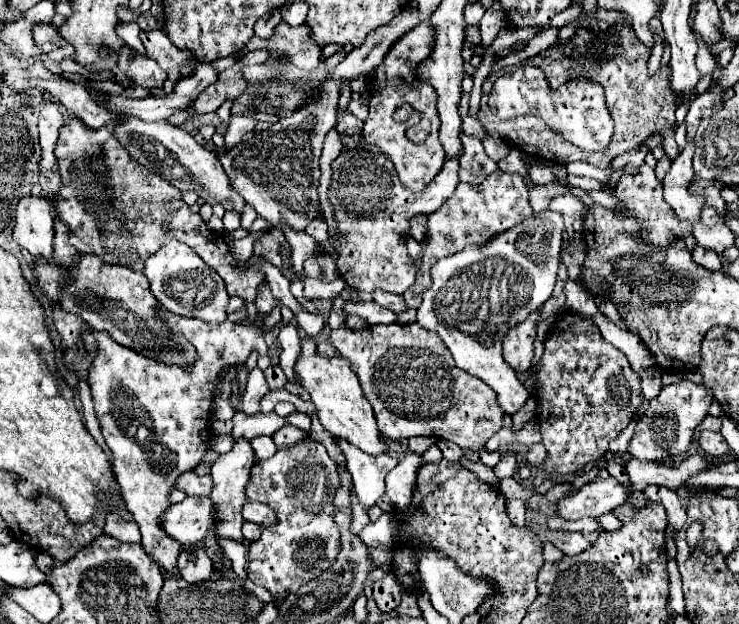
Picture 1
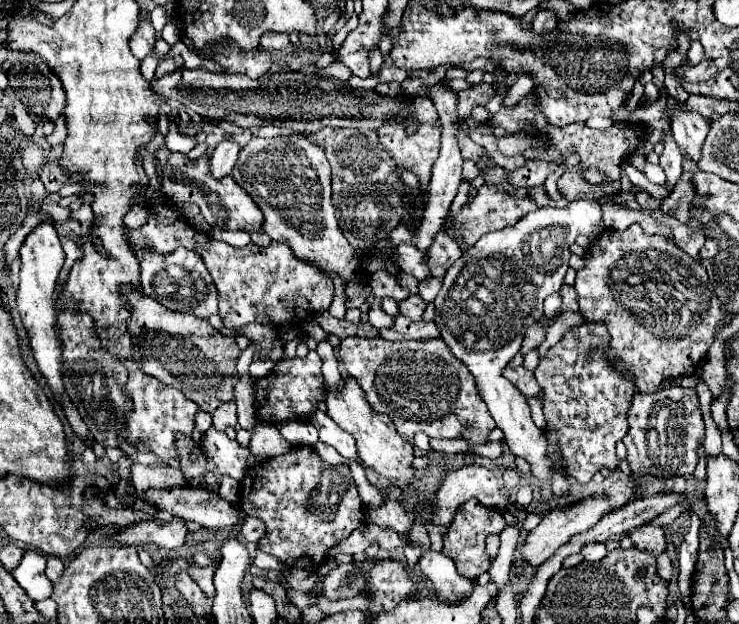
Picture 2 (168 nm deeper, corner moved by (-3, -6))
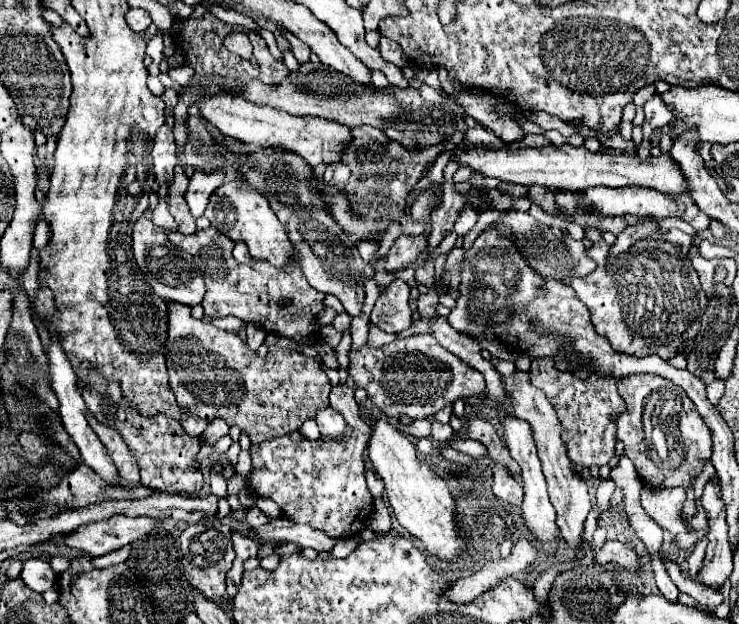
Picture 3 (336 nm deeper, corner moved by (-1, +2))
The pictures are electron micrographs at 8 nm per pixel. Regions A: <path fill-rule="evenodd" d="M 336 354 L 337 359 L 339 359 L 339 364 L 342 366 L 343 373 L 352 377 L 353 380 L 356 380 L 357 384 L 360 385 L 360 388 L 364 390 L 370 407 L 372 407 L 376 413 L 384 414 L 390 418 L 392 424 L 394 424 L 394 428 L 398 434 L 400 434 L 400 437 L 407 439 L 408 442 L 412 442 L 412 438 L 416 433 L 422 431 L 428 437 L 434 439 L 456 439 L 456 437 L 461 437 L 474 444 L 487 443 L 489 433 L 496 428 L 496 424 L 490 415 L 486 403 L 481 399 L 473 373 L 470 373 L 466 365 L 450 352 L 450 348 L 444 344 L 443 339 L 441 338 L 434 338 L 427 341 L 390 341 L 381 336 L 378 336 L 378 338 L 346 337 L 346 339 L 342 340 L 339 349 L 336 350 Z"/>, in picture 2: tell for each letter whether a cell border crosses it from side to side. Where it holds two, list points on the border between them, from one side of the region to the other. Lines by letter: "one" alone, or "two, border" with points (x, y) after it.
A: one

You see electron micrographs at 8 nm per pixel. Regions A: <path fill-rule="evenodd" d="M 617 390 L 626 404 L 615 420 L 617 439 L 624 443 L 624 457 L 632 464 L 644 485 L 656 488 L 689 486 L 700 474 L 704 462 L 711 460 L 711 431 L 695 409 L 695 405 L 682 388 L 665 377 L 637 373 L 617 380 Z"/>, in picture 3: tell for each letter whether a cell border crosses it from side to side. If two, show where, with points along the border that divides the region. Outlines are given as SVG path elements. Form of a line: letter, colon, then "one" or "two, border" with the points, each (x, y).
A: one

